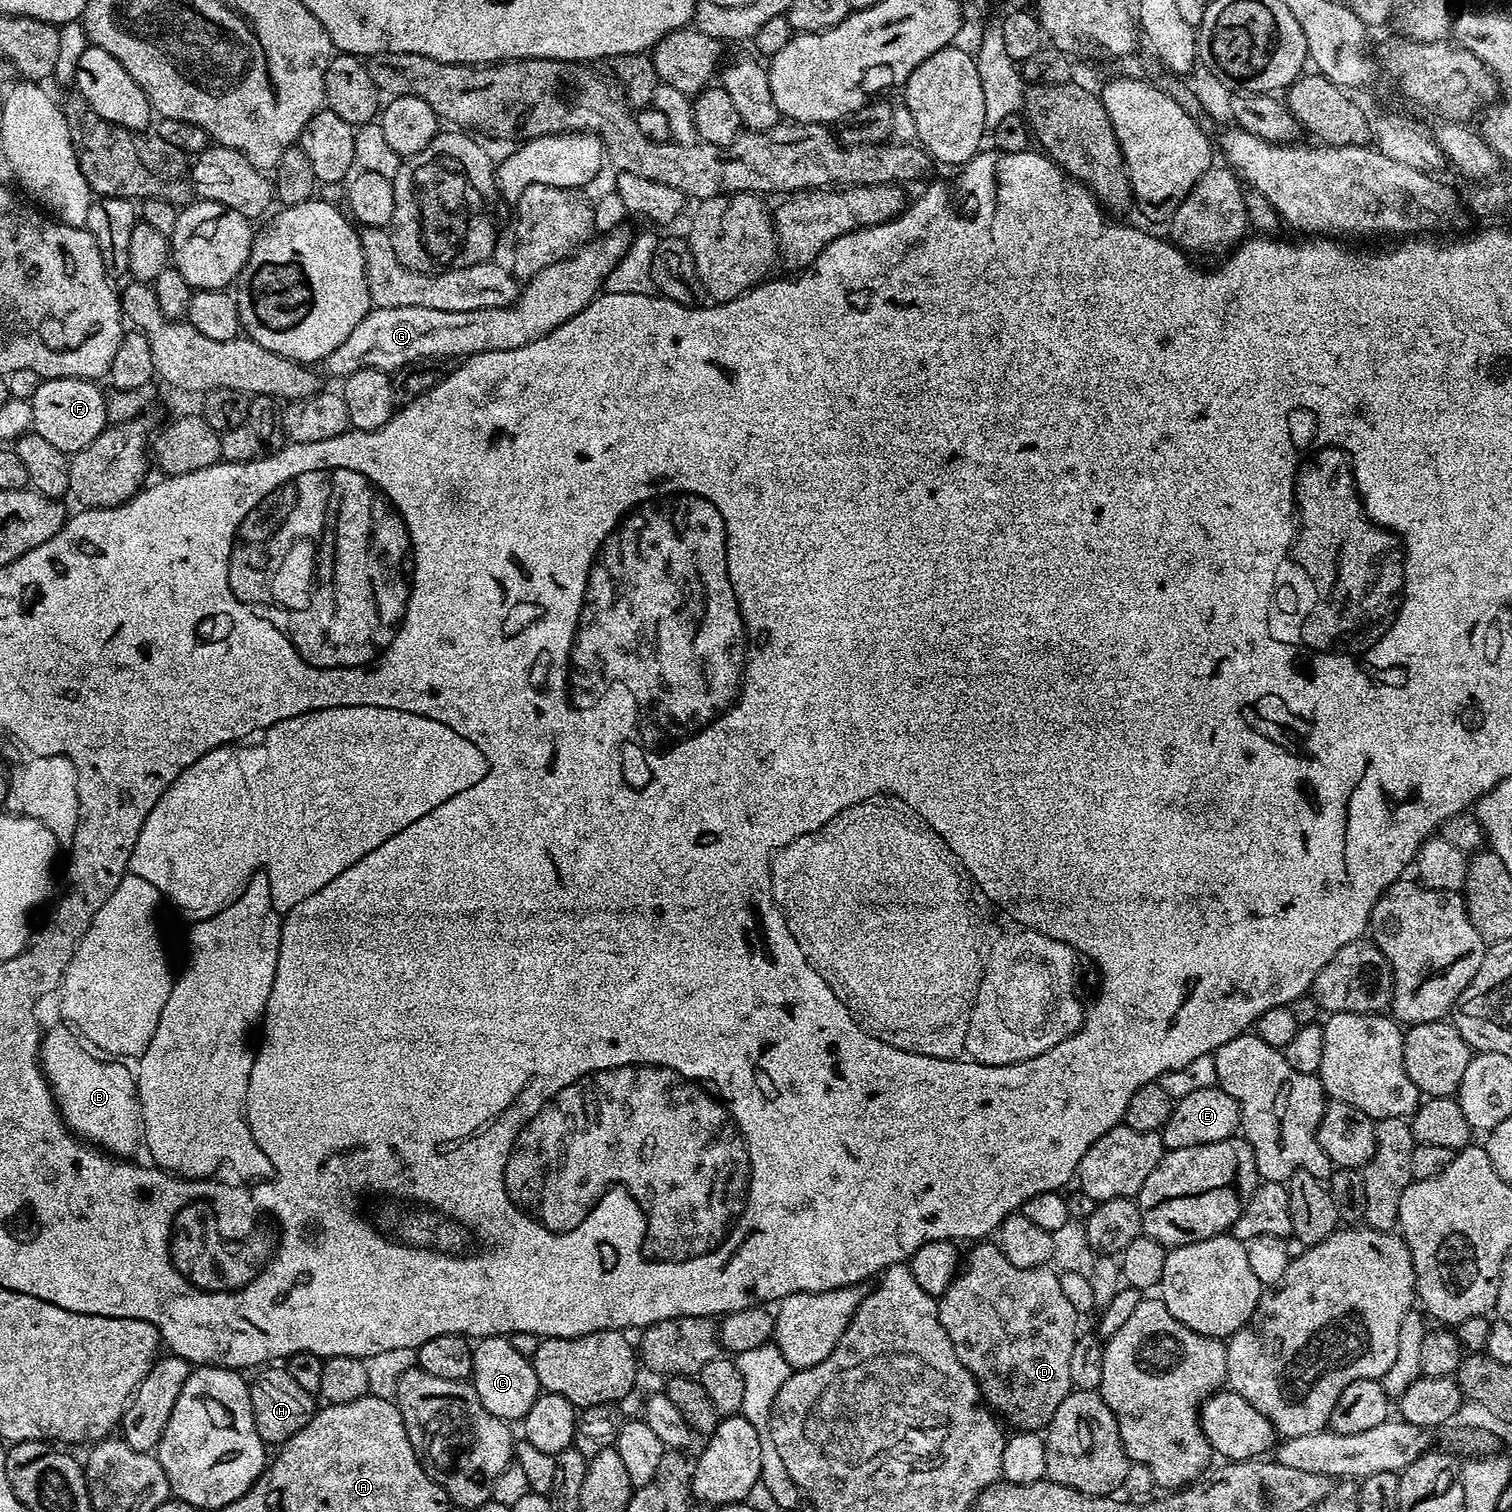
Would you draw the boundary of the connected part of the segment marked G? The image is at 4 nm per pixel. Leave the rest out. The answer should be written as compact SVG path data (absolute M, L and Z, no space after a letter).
M610 236L605 240L596 240L597 238L589 239L587 242L580 245L571 256L566 257L565 260L559 260L558 262L551 264L544 268L538 274L534 274L527 281L528 284L519 289L518 295L512 303L507 304L505 308L487 308L486 310L430 310L426 306L398 306L397 308L377 308L373 307L362 318L362 322L358 322L358 326L354 326L354 330L350 330L350 334L346 337L346 342L342 342L342 346L338 346L338 350L334 350L329 356L322 362L322 368L325 368L332 376L340 376L339 378L346 378L350 374L354 374L358 370L366 370L367 368L377 368L386 373L393 373L397 368L406 368L415 365L417 362L428 362L431 356L460 356L456 358L467 358L469 356L476 355L477 352L497 352L498 350L514 350L518 346L526 346L532 340L542 338L546 334L550 334L560 324L564 324L570 318L574 318L574 314L578 314L588 305L591 300L603 289L604 277L607 276L608 271L620 260L622 250L619 244Z

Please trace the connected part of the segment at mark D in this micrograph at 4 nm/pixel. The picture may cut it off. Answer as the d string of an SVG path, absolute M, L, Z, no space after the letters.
M976 1242L969 1248L972 1249L969 1250L968 1257L965 1260L963 1257L962 1267L953 1276L952 1285L938 1297L942 1326L954 1346L954 1354L958 1354L958 1362L962 1362L962 1366L966 1366L966 1370L970 1370L970 1374L975 1378L977 1384L979 1384L980 1394L983 1396L985 1404L993 1412L1003 1417L1009 1425L1012 1423L1013 1425L1011 1427L1013 1429L1043 1429L1052 1421L1054 1410L1058 1410L1058 1406L1062 1406L1062 1402L1068 1397L1068 1393L1073 1391L1072 1383L1070 1382L1070 1353L1072 1353L1076 1345L1078 1335L1076 1320L1078 1320L1078 1314L1074 1310L1074 1306L1070 1306L1070 1302L1066 1298L1066 1293L1062 1291L1060 1277L1055 1271L1053 1273L1051 1272L1051 1267L1023 1268L1022 1266L1014 1266L1014 1262L1010 1262L1010 1258L1006 1258L1006 1254L1000 1249L999 1243L996 1242Z

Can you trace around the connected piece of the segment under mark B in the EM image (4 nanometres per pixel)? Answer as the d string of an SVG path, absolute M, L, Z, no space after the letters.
M63 1027L44 1032L40 1042L40 1066L52 1087L61 1118L77 1137L89 1145L97 1145L116 1158L131 1157L131 1152L142 1144L140 1100L136 1095L133 1069L128 1069L124 1062L111 1062L106 1058L98 1060L91 1056L73 1029Z

